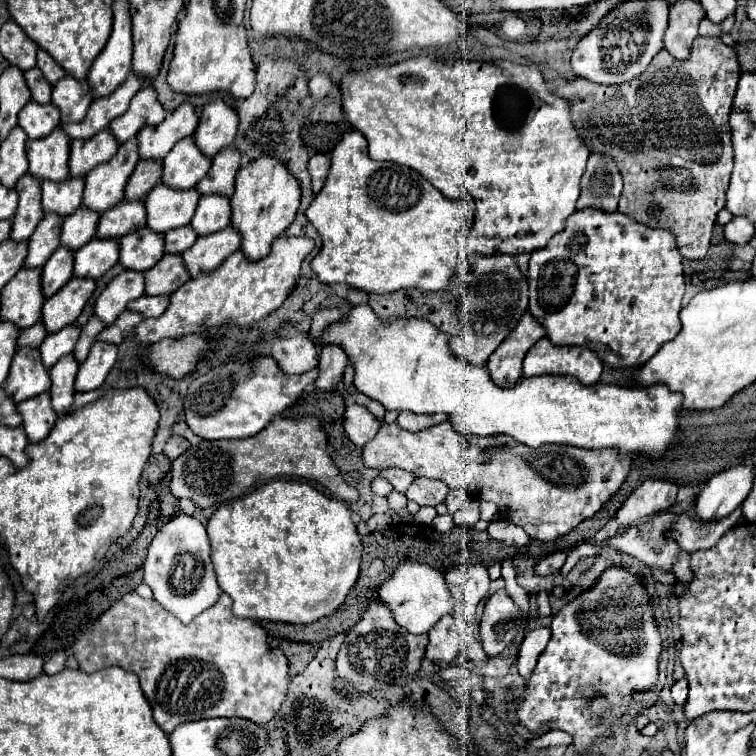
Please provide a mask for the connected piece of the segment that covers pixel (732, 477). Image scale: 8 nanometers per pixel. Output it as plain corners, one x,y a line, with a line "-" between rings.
744,462
714,474
694,504
694,514
702,522
722,520
732,514
748,496
754,482
754,464

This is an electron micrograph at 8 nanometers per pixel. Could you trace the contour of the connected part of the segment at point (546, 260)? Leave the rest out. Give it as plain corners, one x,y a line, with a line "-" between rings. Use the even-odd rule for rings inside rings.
580,210
574,212
568,220
566,220
566,228
562,232
558,232
554,238
550,238
550,242
542,248
532,252
530,258
530,274
528,274
528,284
530,284
530,306
528,312
544,326
546,336
552,344
556,346
584,346
592,352
598,354
598,358
608,364
610,368
638,368
640,364
648,362
658,348
676,338
676,334
680,332
680,302
684,296
684,270
682,270
682,256
676,250
676,240
672,238
670,232
666,230
654,230
648,226
642,226
638,222
634,222
632,218
614,212
614,214
606,214
600,210
-
562,250
568,250
568,258
562,258

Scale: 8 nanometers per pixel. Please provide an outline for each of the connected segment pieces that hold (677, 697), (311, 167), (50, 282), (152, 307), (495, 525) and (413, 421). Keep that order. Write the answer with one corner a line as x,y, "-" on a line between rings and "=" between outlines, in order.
678,680
674,686
672,686
672,700
682,706
686,702
686,696
688,696
688,682
686,680
=
314,154
308,162
308,174
312,178
312,192
318,194
324,186
324,180
326,180
326,174
328,174
328,168
330,168
330,158
324,156
324,154
=
58,248
42,268
42,294
44,298
54,296
64,284
72,280
74,254
66,248
=
140,296
128,302
128,310
140,312
144,318
158,318
168,306
168,296
=
504,519
492,521
487,528
489,536
498,538
498,540
502,540
502,542
506,542
506,544
510,544
512,548
522,548
522,546
526,546
528,540
530,540
530,536
528,536
520,526
509,522
509,520
=
404,410
398,414
396,424
408,432
420,432
420,430
426,430
444,422
446,418
448,418
446,414
414,414
414,412

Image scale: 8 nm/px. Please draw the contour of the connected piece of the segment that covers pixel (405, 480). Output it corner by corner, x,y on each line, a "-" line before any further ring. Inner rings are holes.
384,468
384,470
378,470
378,476
380,478
386,478
398,492
406,492
406,488
414,482
414,476
400,470
400,468

